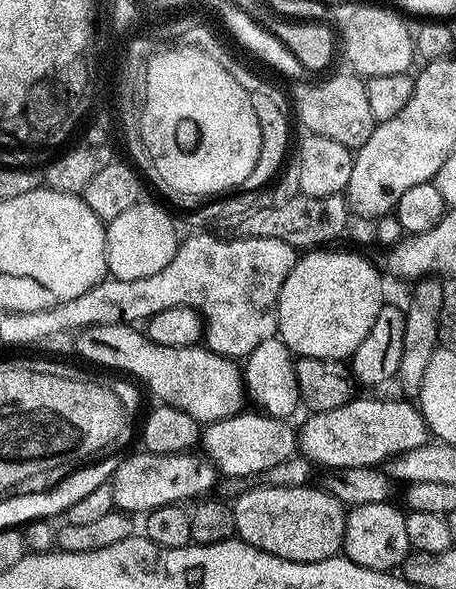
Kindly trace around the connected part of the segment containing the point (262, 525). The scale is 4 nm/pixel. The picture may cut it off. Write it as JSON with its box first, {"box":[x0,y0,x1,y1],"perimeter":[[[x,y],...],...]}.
{"box":[232,486,348,562],"perimeter":[[[256,486],[237,496],[232,511],[239,541],[248,542],[262,552],[295,562],[321,562],[341,553],[348,515],[345,503],[337,500],[327,489],[320,487],[319,490],[316,486]]]}

